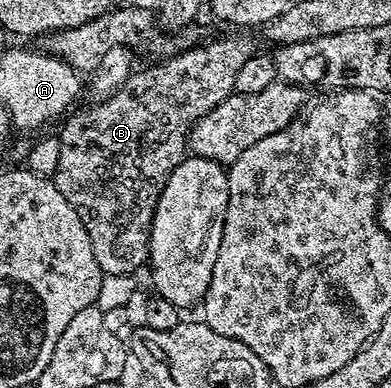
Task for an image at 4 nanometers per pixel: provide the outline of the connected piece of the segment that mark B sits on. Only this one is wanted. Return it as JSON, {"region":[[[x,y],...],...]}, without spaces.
{"region":[[[234,35],[238,36],[207,39],[199,47],[159,59],[143,72],[131,71],[115,92],[94,102],[98,104],[71,111],[65,117],[66,125],[57,133],[60,162],[52,179],[60,194],[80,214],[80,222],[84,222],[84,230],[92,238],[92,254],[96,254],[96,262],[107,277],[126,276],[149,261],[150,227],[158,199],[154,196],[154,184],[146,184],[146,178],[162,176],[162,170],[170,168],[170,160],[182,160],[178,154],[188,154],[187,140],[197,120],[235,93],[236,74],[248,58],[255,56],[256,48],[250,37],[253,35]]]}

